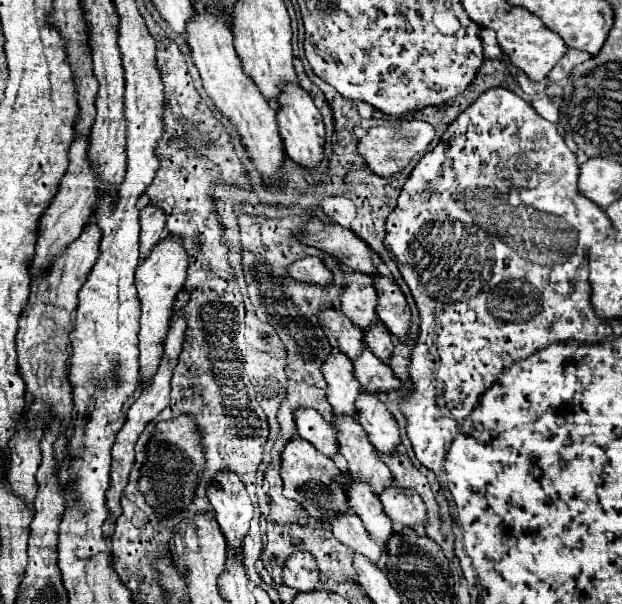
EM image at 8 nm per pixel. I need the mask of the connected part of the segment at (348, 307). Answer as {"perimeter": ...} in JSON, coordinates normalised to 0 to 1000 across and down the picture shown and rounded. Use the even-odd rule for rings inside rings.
{"perimeter":[[[547,439],[556,449],[553,465],[553,488],[547,495],[550,518],[579,545],[588,545],[608,531],[605,505],[608,505],[608,485],[601,478],[601,465],[595,455],[566,449],[556,439]]]}

